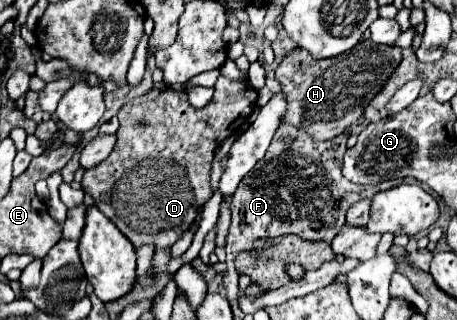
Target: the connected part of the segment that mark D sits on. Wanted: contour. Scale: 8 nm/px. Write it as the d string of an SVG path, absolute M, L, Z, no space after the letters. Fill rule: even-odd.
M219 76L215 94L205 108L193 108L183 92L177 94L169 94L169 90L149 90L145 96L127 102L117 114L121 126L111 156L95 168L85 170L81 180L83 190L95 198L97 208L131 240L135 248L141 244L157 244L157 250L173 246L183 232L191 228L197 208L211 198L209 174L217 146L231 134L239 132L259 98L249 80L229 80L225 76Z

